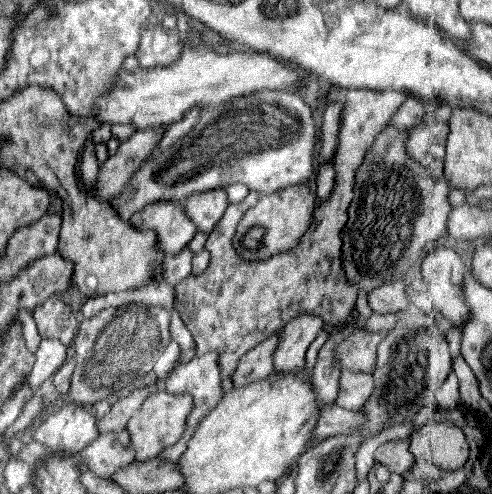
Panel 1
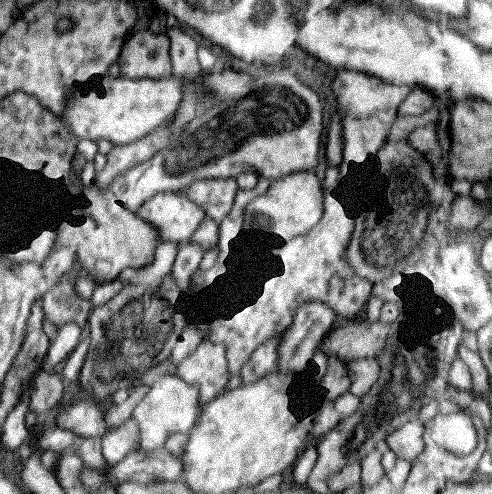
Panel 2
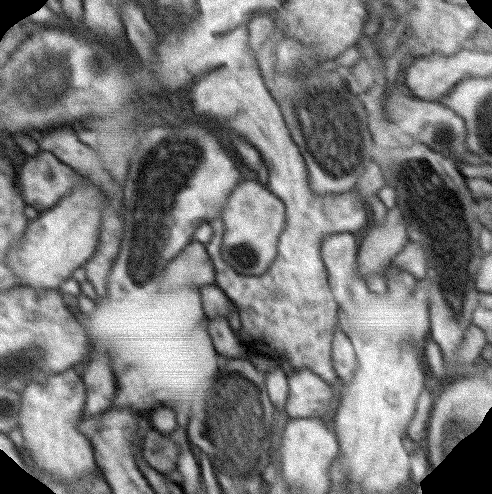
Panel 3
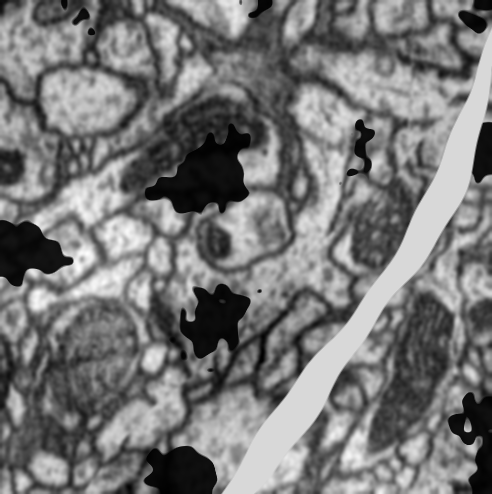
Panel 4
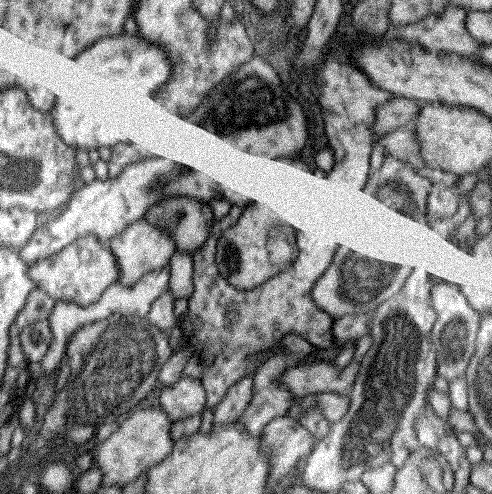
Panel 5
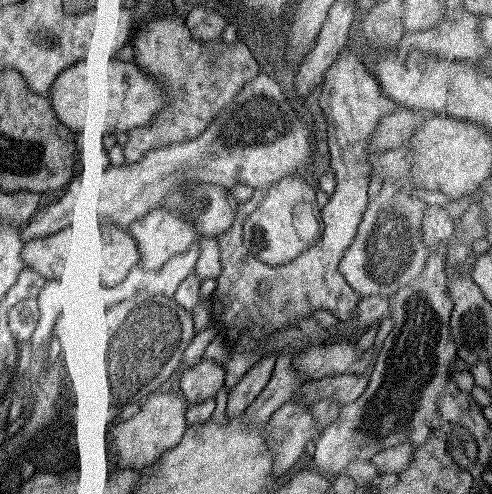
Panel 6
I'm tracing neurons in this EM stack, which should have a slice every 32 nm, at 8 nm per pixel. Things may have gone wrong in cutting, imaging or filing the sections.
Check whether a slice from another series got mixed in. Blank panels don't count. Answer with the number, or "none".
none

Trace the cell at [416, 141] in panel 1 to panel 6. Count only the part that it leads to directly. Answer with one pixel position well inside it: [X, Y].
[390, 169]

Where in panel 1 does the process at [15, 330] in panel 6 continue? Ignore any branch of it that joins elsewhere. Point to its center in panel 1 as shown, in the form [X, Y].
[55, 320]

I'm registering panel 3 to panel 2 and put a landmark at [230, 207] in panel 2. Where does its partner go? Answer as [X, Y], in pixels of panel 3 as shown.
[212, 262]

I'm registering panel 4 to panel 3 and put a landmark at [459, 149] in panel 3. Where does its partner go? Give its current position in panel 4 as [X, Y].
[482, 334]

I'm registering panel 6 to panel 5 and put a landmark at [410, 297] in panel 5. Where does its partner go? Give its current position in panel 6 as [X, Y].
[428, 284]

